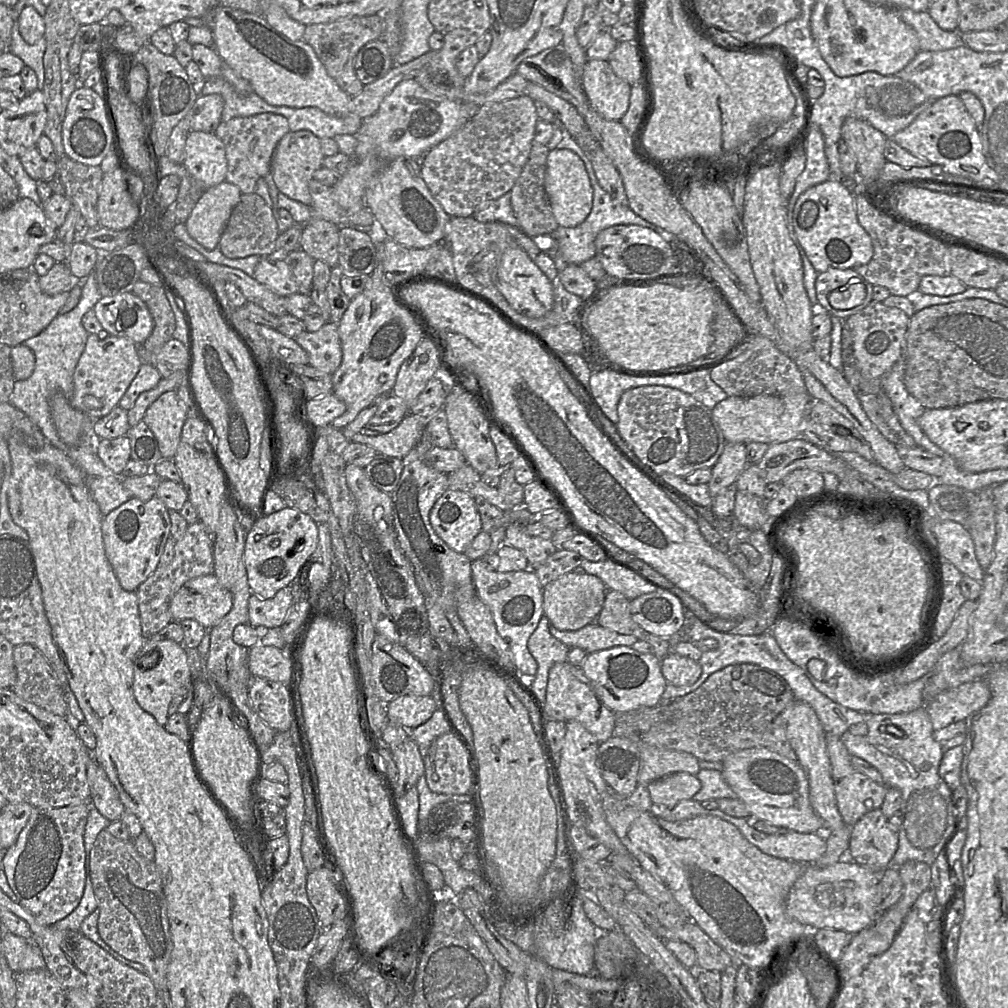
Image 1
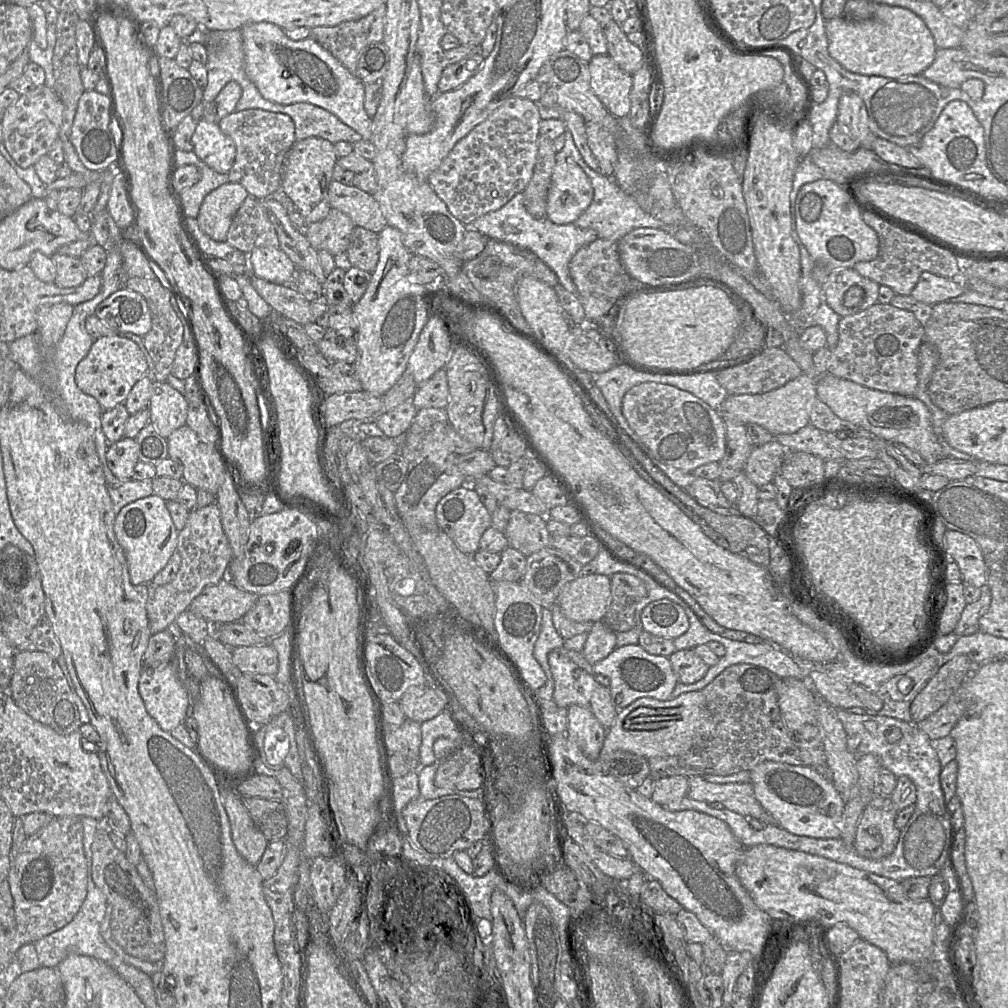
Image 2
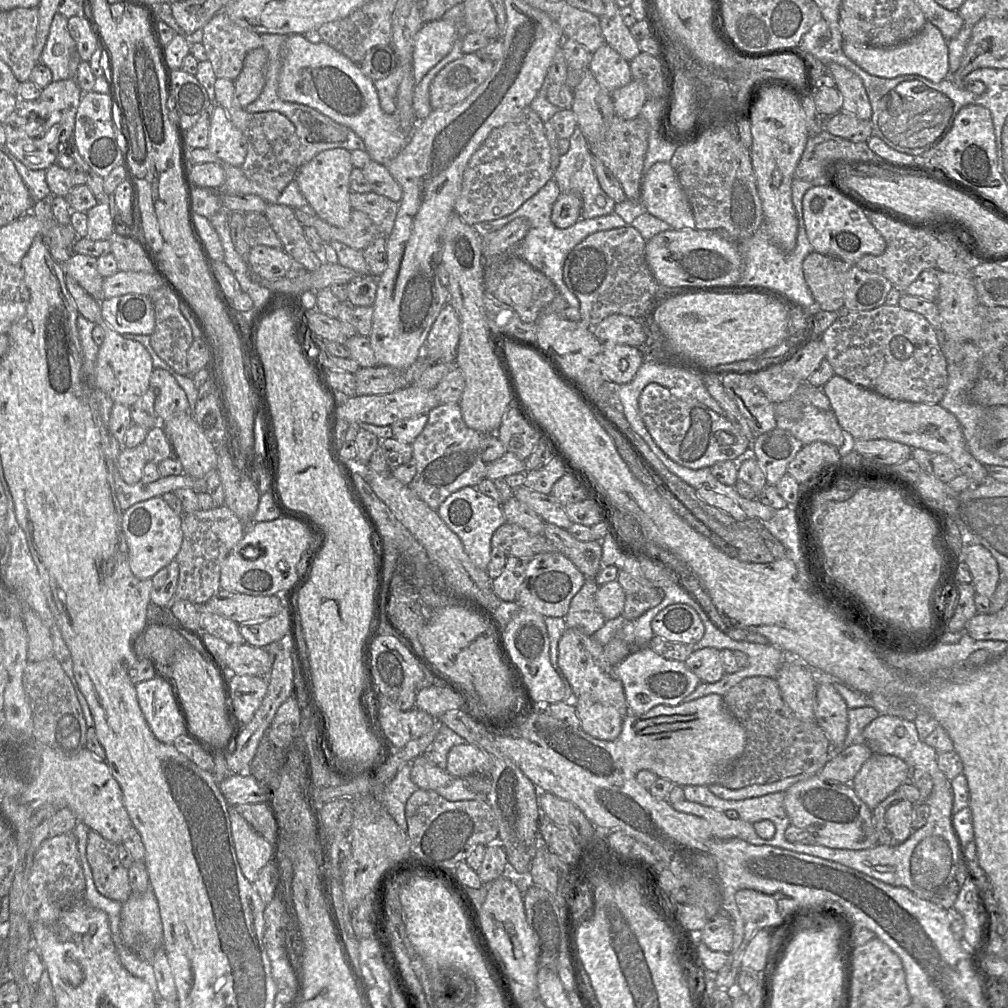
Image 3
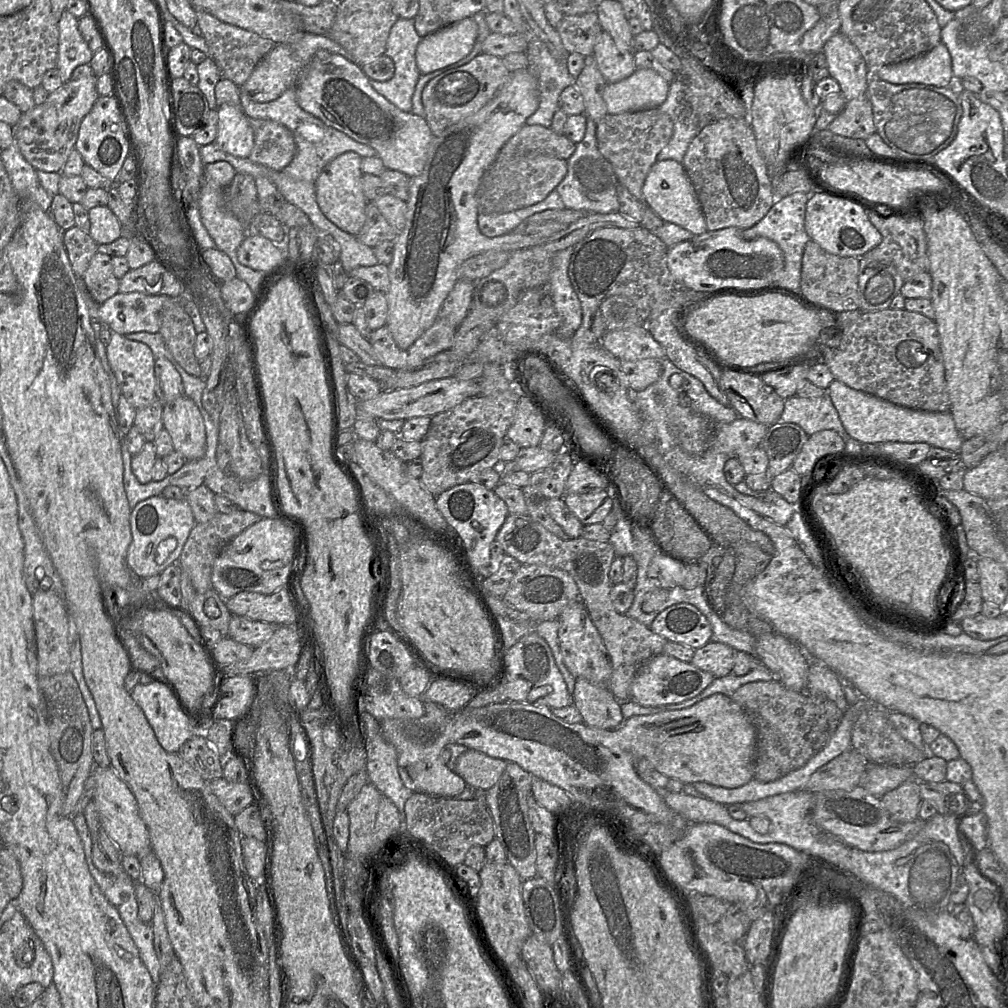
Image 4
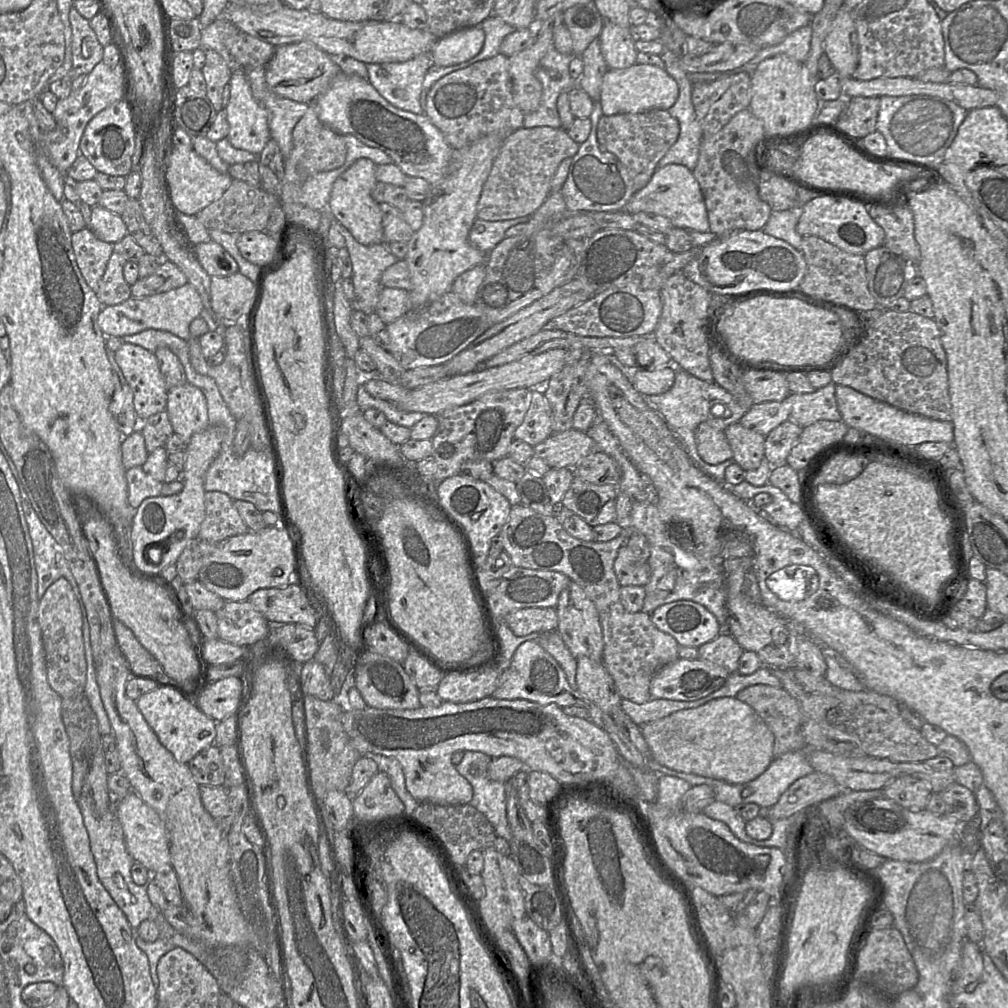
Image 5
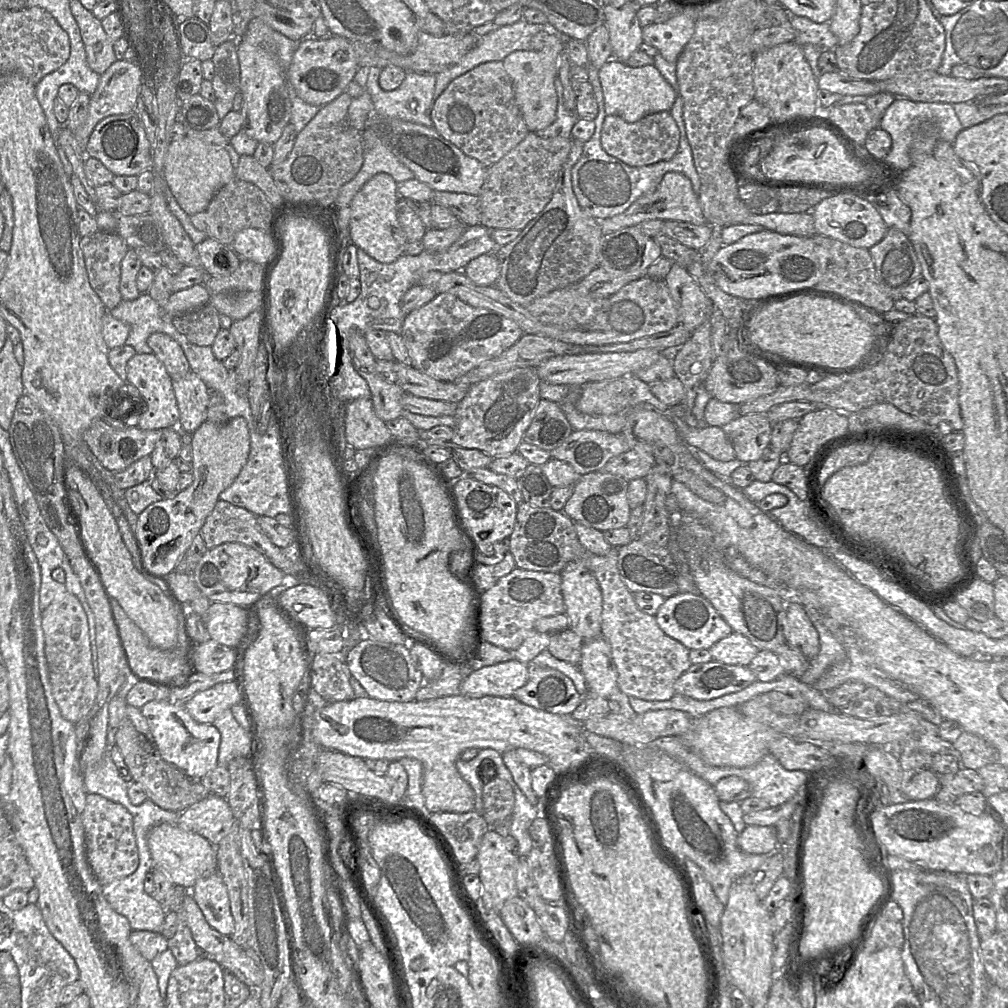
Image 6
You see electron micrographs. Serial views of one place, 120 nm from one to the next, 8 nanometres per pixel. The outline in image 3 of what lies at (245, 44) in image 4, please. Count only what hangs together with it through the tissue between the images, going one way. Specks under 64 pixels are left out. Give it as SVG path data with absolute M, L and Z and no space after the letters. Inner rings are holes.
M223 11L203 27L202 44L217 78L235 80L246 55L262 47L261 36L233 22Z

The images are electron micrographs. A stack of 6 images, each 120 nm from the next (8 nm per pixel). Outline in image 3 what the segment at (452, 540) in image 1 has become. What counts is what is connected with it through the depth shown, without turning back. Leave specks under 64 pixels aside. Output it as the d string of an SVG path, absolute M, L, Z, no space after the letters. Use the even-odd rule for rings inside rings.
M466 486L450 494L437 508L445 524L459 537L471 561L486 570L492 550L493 533L505 523L501 504L480 492L476 487Z

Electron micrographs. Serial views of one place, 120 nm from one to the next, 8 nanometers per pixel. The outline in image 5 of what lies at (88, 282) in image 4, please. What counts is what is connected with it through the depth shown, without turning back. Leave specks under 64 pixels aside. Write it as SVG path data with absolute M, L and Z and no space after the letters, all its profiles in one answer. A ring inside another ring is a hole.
M114 252L111 255L96 292L103 306L117 305L131 297L131 286L123 275L126 262L125 257L119 253Z

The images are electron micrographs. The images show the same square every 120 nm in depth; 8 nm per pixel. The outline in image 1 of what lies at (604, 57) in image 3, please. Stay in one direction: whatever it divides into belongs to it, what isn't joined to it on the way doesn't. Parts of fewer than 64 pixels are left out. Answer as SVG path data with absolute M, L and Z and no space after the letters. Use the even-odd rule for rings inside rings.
M587 60L581 79L591 106L605 119L620 121L629 107L631 85L618 77L606 60Z

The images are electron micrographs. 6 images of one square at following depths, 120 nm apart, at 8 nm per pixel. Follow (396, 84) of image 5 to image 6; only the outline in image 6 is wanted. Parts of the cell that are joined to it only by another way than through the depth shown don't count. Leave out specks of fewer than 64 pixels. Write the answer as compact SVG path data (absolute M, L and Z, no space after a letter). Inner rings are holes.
M370 66L366 84L366 91L371 96L375 112L379 118L383 120L399 118L434 128L434 123L430 117L430 109L433 104L436 74L407 71L405 79L397 88L384 90L379 84L381 69L377 66Z

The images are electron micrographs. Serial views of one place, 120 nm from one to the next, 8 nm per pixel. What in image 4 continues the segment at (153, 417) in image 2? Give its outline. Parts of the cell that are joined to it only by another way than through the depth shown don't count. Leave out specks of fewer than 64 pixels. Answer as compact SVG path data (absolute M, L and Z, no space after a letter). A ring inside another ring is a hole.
M156 359L154 370L155 393L160 404L164 406L177 398L186 396L182 378L169 360Z

